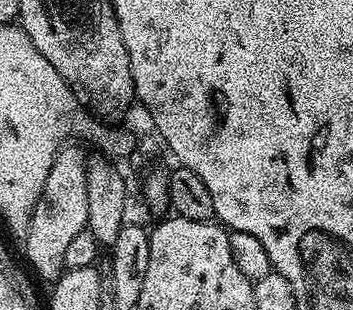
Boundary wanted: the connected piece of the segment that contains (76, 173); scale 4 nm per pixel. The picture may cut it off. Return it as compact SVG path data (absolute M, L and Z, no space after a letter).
M63 145L56 153L56 161L52 161L52 169L48 169L48 181L44 181L40 201L36 201L32 225L28 225L28 233L24 236L26 259L30 262L31 269L47 281L62 276L62 272L66 270L64 252L76 238L76 233L86 230L88 221L88 155L80 148L70 146Z

